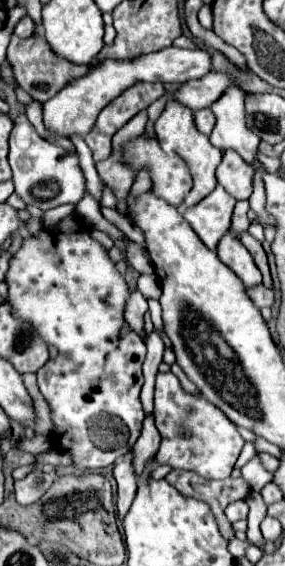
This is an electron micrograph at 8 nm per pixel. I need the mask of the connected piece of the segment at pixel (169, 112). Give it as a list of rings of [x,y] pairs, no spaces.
[[[168,100],[162,114],[158,116],[158,120],[154,122],[154,130],[156,130],[156,136],[162,144],[166,144],[170,150],[174,150],[176,154],[180,154],[188,166],[190,166],[190,172],[192,172],[192,178],[194,178],[194,186],[192,190],[188,192],[188,196],[184,198],[184,206],[192,206],[196,202],[200,202],[204,196],[208,196],[214,186],[216,186],[216,166],[220,164],[222,160],[222,152],[218,148],[214,148],[208,140],[206,134],[202,134],[196,124],[194,124],[194,112],[184,106],[184,104],[176,104],[176,100]]]

